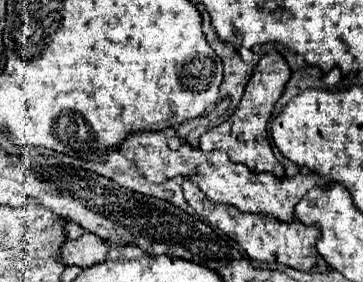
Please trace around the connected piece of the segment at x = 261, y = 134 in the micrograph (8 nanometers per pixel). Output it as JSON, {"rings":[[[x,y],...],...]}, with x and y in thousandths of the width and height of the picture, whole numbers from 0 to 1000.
{"rings":[[[747,184],[730,191],[713,227],[697,241],[697,262],[675,305],[675,333],[653,376],[653,390],[642,397],[642,411],[631,426],[620,426],[614,440],[592,447],[587,461],[565,468],[554,482],[554,511],[548,525],[559,539],[581,539],[581,532],[614,532],[625,539],[636,574],[658,574],[675,582],[680,596],[691,596],[697,610],[741,610],[763,631],[780,631],[780,589],[774,574],[752,553],[741,489],[736,489],[736,433],[752,404],[758,362],[769,355],[769,340],[780,333],[785,298],[796,291],[802,248],[791,234],[791,220],[780,213],[780,199],[769,184]]]}

